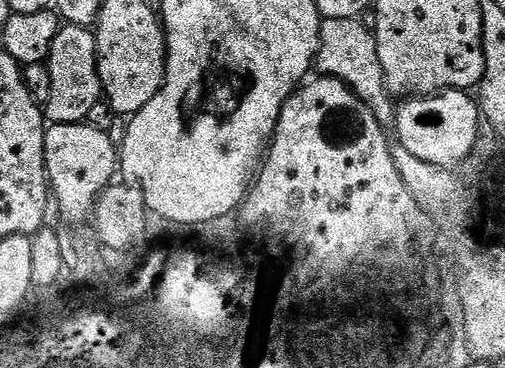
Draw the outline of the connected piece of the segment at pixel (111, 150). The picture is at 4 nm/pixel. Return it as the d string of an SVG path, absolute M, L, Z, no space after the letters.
M84 121L81 123L51 123L45 133L45 161L47 162L47 182L51 185L54 206L59 206L62 217L68 224L75 225L83 214L94 212L95 203L103 190L112 186L111 179L117 175L117 143L111 140L108 132L91 126Z

